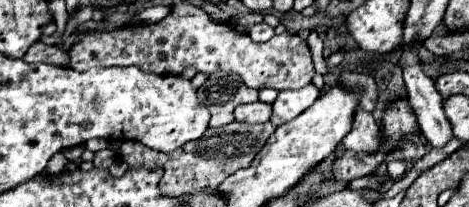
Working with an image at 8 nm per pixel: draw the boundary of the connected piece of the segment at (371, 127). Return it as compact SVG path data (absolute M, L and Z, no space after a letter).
M356 111L356 115L354 115L354 127L352 127L352 131L346 135L346 139L342 143L344 143L344 147L348 151L374 153L382 145L380 127L376 125L376 121L374 121L374 117L370 113Z

